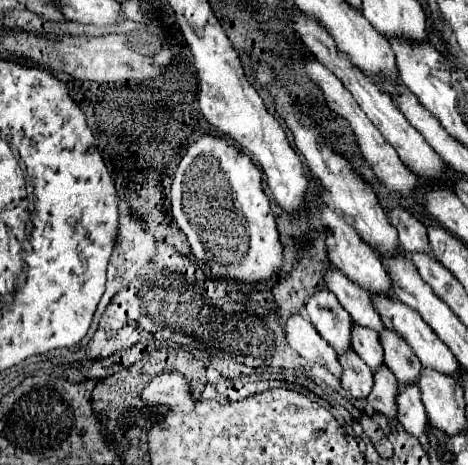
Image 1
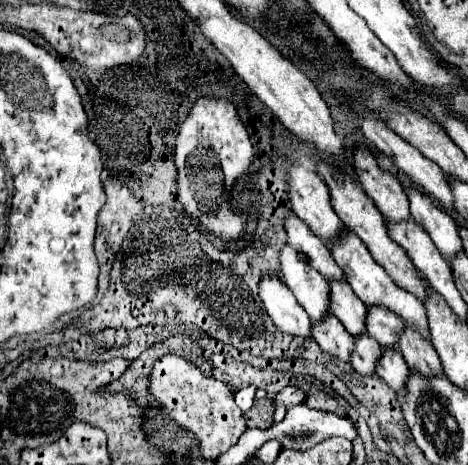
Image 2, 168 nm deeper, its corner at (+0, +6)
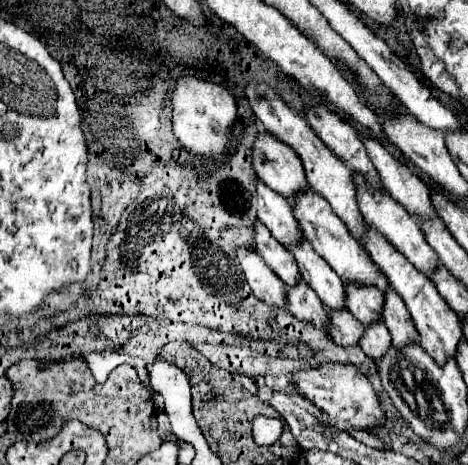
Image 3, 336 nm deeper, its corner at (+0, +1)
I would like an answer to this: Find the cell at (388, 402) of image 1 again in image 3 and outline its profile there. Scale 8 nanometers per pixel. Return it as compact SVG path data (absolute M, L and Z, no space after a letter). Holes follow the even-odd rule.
M348 310L330 312L330 318L332 318L330 336L338 346L348 348L348 346L358 346L360 344L360 338L362 338L366 328Z

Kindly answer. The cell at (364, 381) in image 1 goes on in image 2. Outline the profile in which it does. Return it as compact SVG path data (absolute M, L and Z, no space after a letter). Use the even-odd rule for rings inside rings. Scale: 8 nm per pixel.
M328 315L326 319L314 323L312 337L326 353L334 355L340 361L348 361L350 351L354 347L354 337L344 329L344 325L338 321L338 317Z

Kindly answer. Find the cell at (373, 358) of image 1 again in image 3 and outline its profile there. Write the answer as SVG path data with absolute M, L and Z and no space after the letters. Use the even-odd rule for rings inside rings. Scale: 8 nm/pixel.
M304 242L302 246L286 246L302 272L306 284L318 294L322 304L328 310L344 310L344 282L340 276L312 250L312 244Z

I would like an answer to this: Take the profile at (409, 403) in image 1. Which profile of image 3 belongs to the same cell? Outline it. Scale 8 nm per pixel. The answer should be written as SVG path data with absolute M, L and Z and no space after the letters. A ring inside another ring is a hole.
M378 322L378 324L372 324L366 328L362 340L360 340L360 348L364 350L364 354L368 358L372 358L374 362L380 362L378 358L382 358L386 352L388 352L388 346L390 346L390 334L388 334L388 328Z

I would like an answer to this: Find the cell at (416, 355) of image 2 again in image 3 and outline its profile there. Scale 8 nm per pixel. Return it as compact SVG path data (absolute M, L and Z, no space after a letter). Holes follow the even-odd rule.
M390 288L386 292L386 304L384 304L384 324L388 326L392 334L392 346L402 350L404 346L416 342L420 338L412 316L408 314L408 308L404 306L404 300Z

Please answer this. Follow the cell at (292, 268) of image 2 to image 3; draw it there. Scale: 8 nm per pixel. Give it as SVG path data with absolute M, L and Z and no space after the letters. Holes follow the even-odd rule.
M256 222L254 230L256 230L256 252L264 258L264 262L274 270L274 274L278 274L278 278L286 286L290 288L298 286L302 274L296 266L296 258L292 258L292 254L280 242L276 242L276 238L272 238L272 234L262 226L262 222Z

